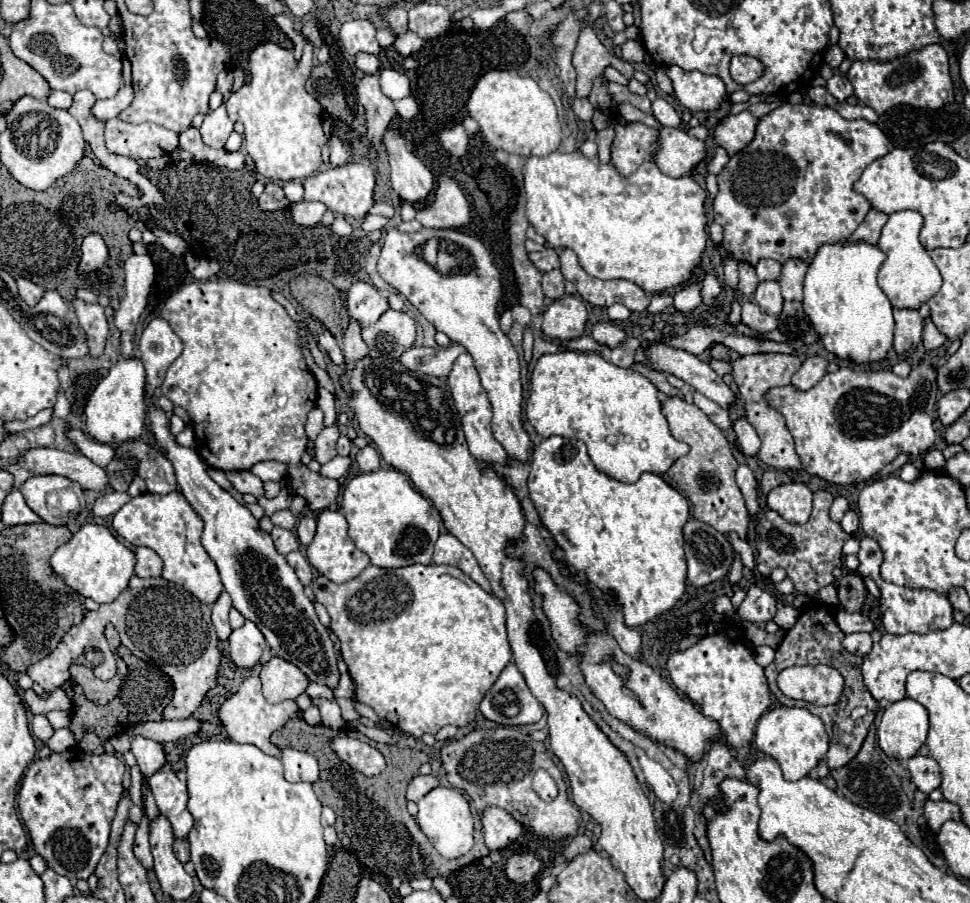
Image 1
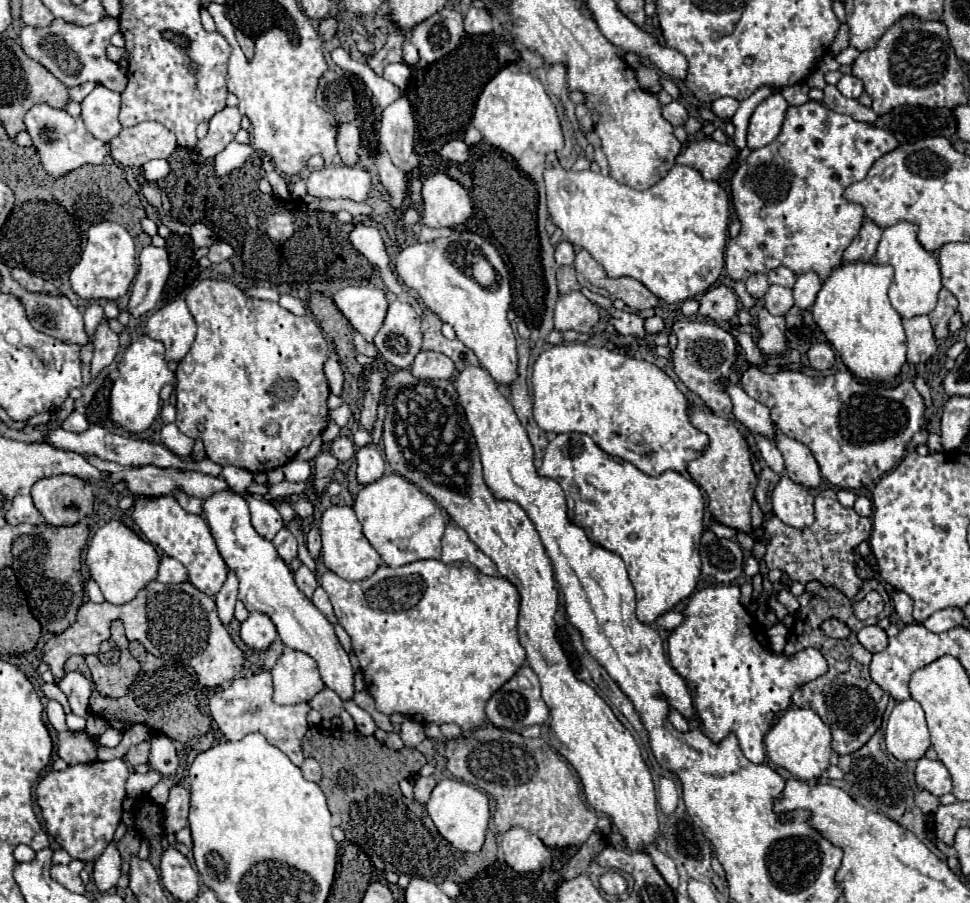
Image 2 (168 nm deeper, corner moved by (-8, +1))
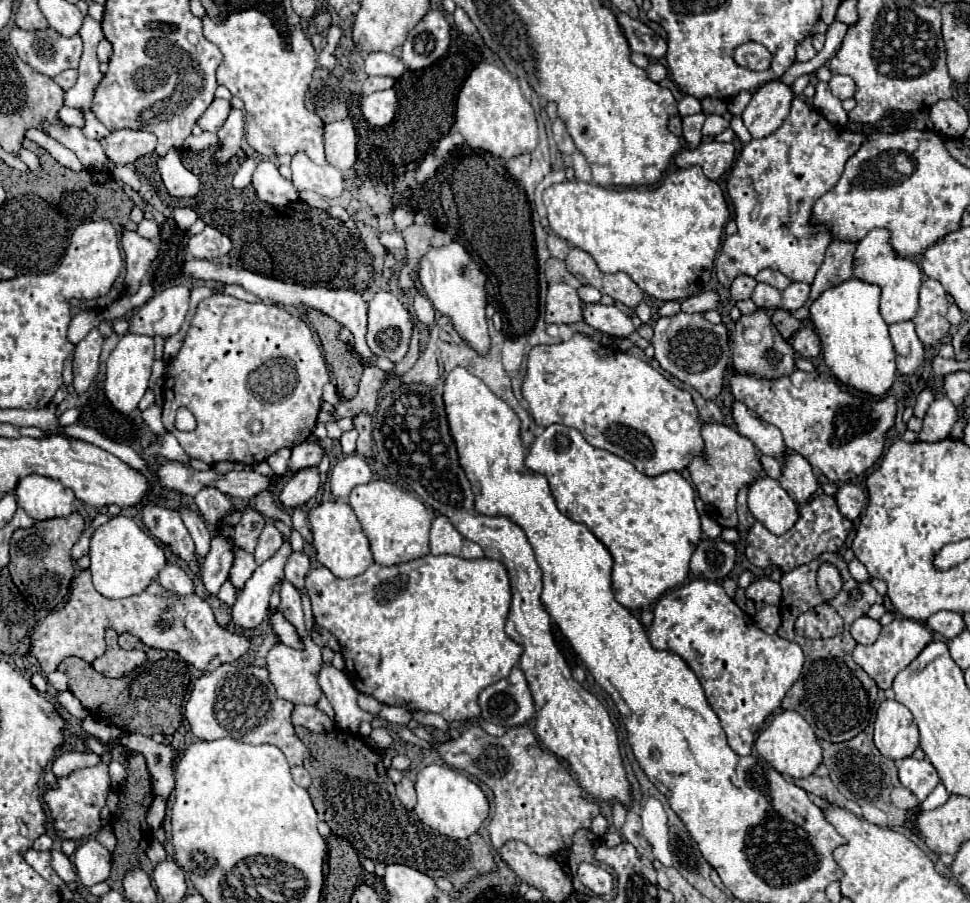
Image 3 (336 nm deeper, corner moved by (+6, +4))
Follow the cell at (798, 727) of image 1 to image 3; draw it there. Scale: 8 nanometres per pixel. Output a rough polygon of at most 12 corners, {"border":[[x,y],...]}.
{"border":[[796,711],[778,713],[756,751],[778,773],[808,777],[822,747]]}

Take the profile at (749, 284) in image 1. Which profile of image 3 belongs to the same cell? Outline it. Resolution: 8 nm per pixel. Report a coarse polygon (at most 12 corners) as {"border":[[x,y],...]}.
{"border":[[736,277],[730,287],[734,301],[750,299],[756,279]]}

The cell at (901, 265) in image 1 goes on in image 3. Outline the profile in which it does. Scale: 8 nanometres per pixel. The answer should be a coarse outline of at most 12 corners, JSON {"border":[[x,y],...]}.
{"border":[[886,229],[854,253],[854,277],[882,289],[888,325],[918,311],[920,267],[898,257]]}

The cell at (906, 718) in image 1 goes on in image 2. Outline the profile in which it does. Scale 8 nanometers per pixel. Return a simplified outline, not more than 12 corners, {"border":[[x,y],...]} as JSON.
{"border":[[908,698],[886,724],[888,752],[902,762],[930,748],[924,710]]}

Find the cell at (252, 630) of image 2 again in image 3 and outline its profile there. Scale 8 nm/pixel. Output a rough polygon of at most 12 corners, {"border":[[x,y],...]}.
{"border":[[276,527],[284,545],[256,567],[232,607],[238,627],[268,617],[268,599],[284,577],[292,529]]}

